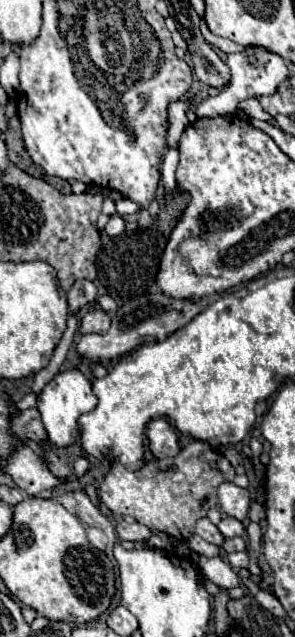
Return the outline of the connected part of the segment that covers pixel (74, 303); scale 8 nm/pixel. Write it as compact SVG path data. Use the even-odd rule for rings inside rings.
M74 284L70 290L68 290L68 308L70 312L78 312L82 306L86 306L90 300L82 300L82 294L80 294L80 286Z

